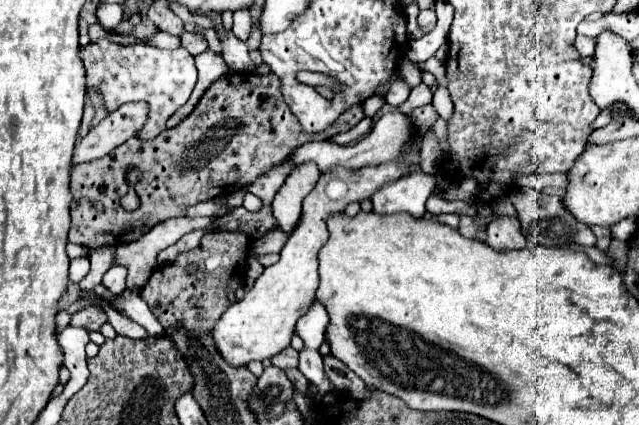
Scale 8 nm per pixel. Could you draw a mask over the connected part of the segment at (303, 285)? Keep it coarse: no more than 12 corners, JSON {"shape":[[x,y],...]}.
{"shape":[[413,109],[391,163],[321,175],[301,223],[213,335],[225,361],[283,351],[315,301],[329,215],[415,171],[439,119]]}

